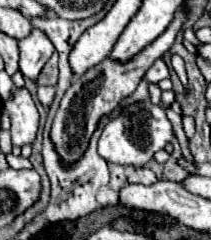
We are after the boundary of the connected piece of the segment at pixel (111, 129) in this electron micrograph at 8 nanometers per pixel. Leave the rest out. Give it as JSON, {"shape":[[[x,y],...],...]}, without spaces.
{"shape":[[[145,100],[123,108],[123,112],[115,120],[109,120],[105,124],[103,134],[99,138],[99,156],[113,164],[139,168],[139,166],[145,166],[155,152],[163,150],[165,144],[171,142],[171,138],[173,138],[173,128],[163,108]]]}

